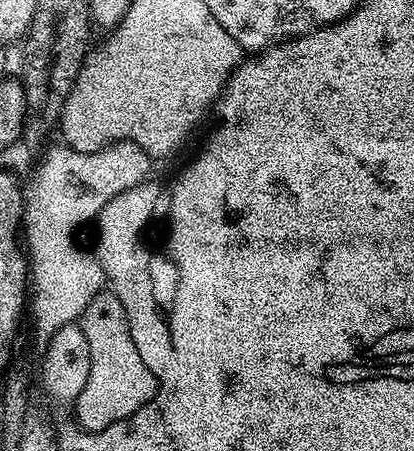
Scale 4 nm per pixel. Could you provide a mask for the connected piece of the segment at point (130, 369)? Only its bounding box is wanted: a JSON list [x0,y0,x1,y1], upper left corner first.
[74,289,158,433]

